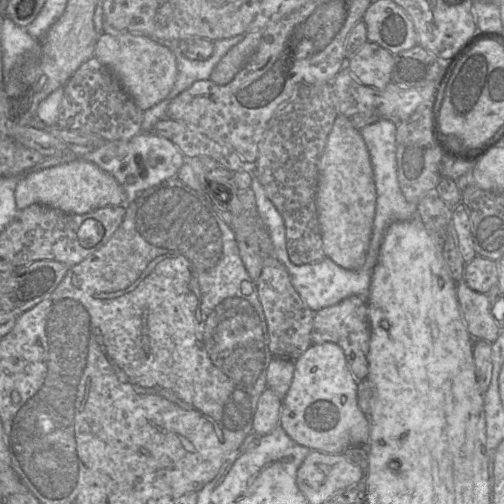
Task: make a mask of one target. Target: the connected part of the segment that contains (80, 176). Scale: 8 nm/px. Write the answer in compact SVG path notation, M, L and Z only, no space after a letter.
M75 160L29 174L15 189L17 208L41 204L70 214L86 214L106 206L124 205L125 192L116 179L93 163Z

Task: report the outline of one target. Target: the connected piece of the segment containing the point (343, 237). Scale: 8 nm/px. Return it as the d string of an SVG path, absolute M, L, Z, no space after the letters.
M346 116L336 117L319 159L315 204L325 256L346 270L361 269L372 236L376 189L363 137Z

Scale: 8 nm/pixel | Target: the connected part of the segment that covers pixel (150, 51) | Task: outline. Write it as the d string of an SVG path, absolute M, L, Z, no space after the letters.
M101 33L94 57L116 75L124 91L142 111L166 99L176 81L177 63L172 49L144 35Z

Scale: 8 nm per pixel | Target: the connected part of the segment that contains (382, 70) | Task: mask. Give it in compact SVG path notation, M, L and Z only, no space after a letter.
M367 40L345 66L362 85L383 89L391 82L394 55Z

